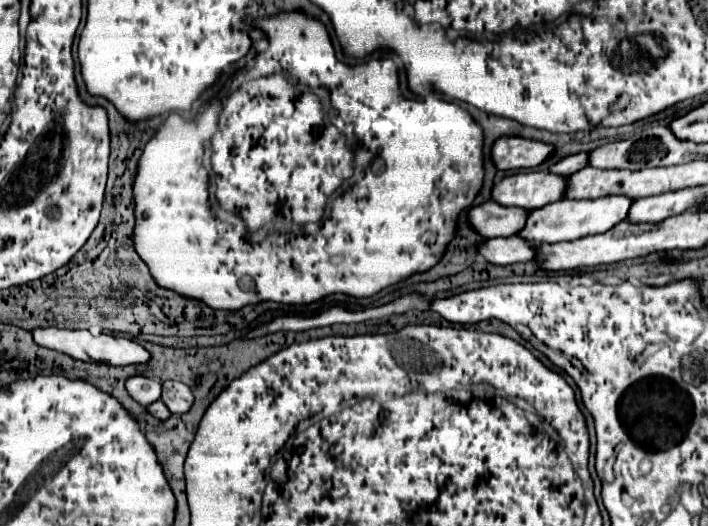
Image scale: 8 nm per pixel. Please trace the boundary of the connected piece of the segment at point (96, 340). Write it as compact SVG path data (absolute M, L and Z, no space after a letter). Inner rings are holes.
M36 328L32 330L32 338L36 344L44 346L44 348L52 348L56 352L64 352L66 356L72 356L74 360L82 360L82 362L98 362L98 364L112 364L112 366L128 366L128 364L144 364L148 362L150 354L136 344L134 340L128 338L118 338L112 334L98 334L92 336L88 330L60 330L60 328Z

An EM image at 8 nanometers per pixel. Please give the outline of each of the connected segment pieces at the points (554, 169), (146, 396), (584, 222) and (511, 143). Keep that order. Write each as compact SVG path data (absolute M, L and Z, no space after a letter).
M574 154L574 156L566 156L562 158L560 162L552 164L550 166L550 172L552 174L560 174L560 176L570 176L572 172L580 170L582 166L586 166L586 160L588 160L588 154Z
M138 374L138 376L130 376L130 378L126 380L126 392L128 392L138 404L146 406L146 404L152 404L154 400L160 400L162 386L160 386L160 382Z
M604 196L600 200L558 200L544 208L530 210L526 226L516 236L534 244L542 244L542 242L556 244L556 242L580 240L584 236L600 234L616 226L620 220L626 218L630 204L632 200L628 200L626 196Z
M502 136L492 146L492 162L498 170L520 170L542 164L554 146L516 136Z

